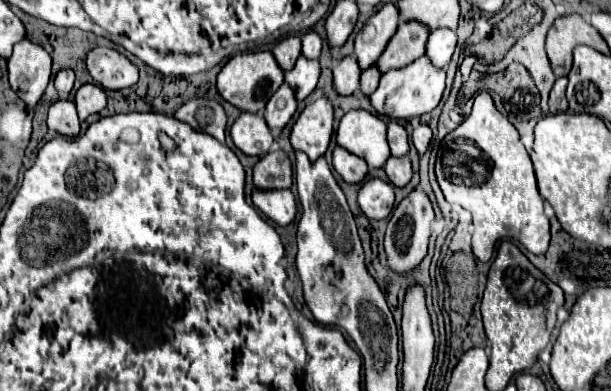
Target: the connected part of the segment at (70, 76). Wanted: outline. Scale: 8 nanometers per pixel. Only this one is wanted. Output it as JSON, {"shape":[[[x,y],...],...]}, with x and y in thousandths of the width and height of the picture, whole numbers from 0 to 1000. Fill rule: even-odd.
{"shape":[[[105,174],[105,179],[98,179],[95,189],[92,189],[92,199],[88,199],[88,220],[92,220],[92,230],[95,235],[115,235],[118,230],[118,220],[121,220],[121,179],[115,179],[115,174]]]}

